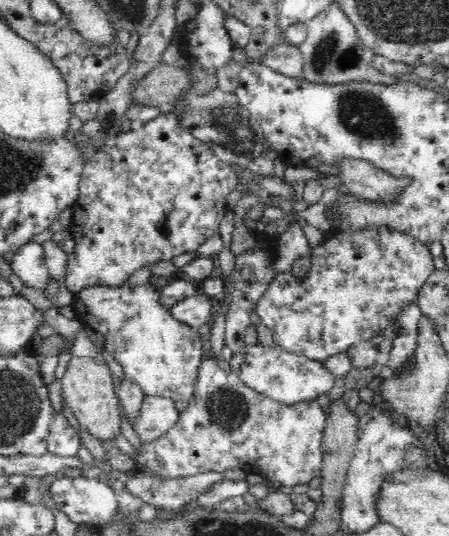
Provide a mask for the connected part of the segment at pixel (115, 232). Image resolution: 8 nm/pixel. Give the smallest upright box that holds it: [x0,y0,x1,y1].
[66,111,239,294]

